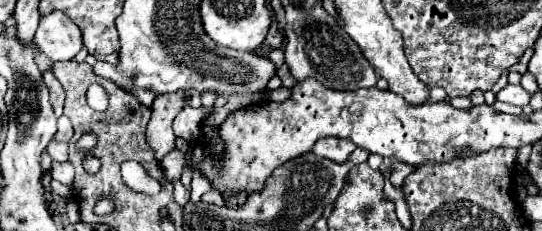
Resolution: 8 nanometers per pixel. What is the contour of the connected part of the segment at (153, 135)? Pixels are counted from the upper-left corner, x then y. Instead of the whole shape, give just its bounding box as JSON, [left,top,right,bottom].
[146,90,186,160]

